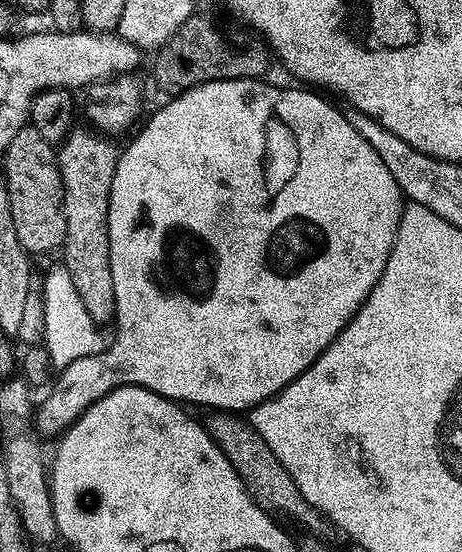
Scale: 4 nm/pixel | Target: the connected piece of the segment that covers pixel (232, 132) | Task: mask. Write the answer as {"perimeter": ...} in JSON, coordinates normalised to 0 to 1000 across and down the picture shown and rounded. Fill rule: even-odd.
{"perimeter":[[[476,143],[474,147],[442,150],[435,158],[418,158],[392,172],[372,174],[364,183],[357,183],[366,187],[353,188],[323,217],[318,217],[320,214],[312,217],[312,223],[316,221],[314,232],[281,255],[279,268],[273,274],[264,272],[255,279],[253,304],[249,306],[249,321],[240,328],[240,357],[236,359],[236,471],[240,473],[240,509],[249,509],[249,594],[253,592],[253,601],[245,607],[245,623],[238,629],[234,623],[214,639],[175,647],[130,667],[128,678],[121,681],[121,687],[126,685],[123,696],[119,696],[119,687],[113,699],[104,703],[104,708],[108,707],[106,717],[78,739],[76,766],[80,759],[82,775],[78,774],[78,779],[82,783],[89,779],[97,788],[130,790],[149,779],[152,770],[195,734],[214,726],[225,716],[240,712],[253,701],[316,701],[320,708],[344,712],[353,721],[377,725],[394,734],[437,730],[444,741],[502,745],[506,748],[537,746],[558,730],[578,726],[591,716],[602,716],[623,694],[639,690],[639,683],[654,679],[693,647],[695,638],[708,632],[708,625],[716,625],[716,618],[725,618],[725,611],[734,611],[740,596],[762,582],[773,562],[794,545],[794,538],[803,531],[803,524],[812,524],[820,502],[829,502],[829,487],[838,487],[838,466],[846,466],[846,451],[859,428],[872,380],[872,355],[855,321],[846,321],[838,299],[829,299],[829,290],[820,286],[820,277],[812,277],[812,270],[803,270],[803,263],[794,263],[788,248],[773,239],[768,226],[760,226],[753,207],[745,199],[738,203],[734,196],[719,194],[703,181],[710,178],[701,170],[677,161],[654,161],[649,156],[643,156],[645,159],[589,158],[587,152],[574,149],[565,143]]]}

